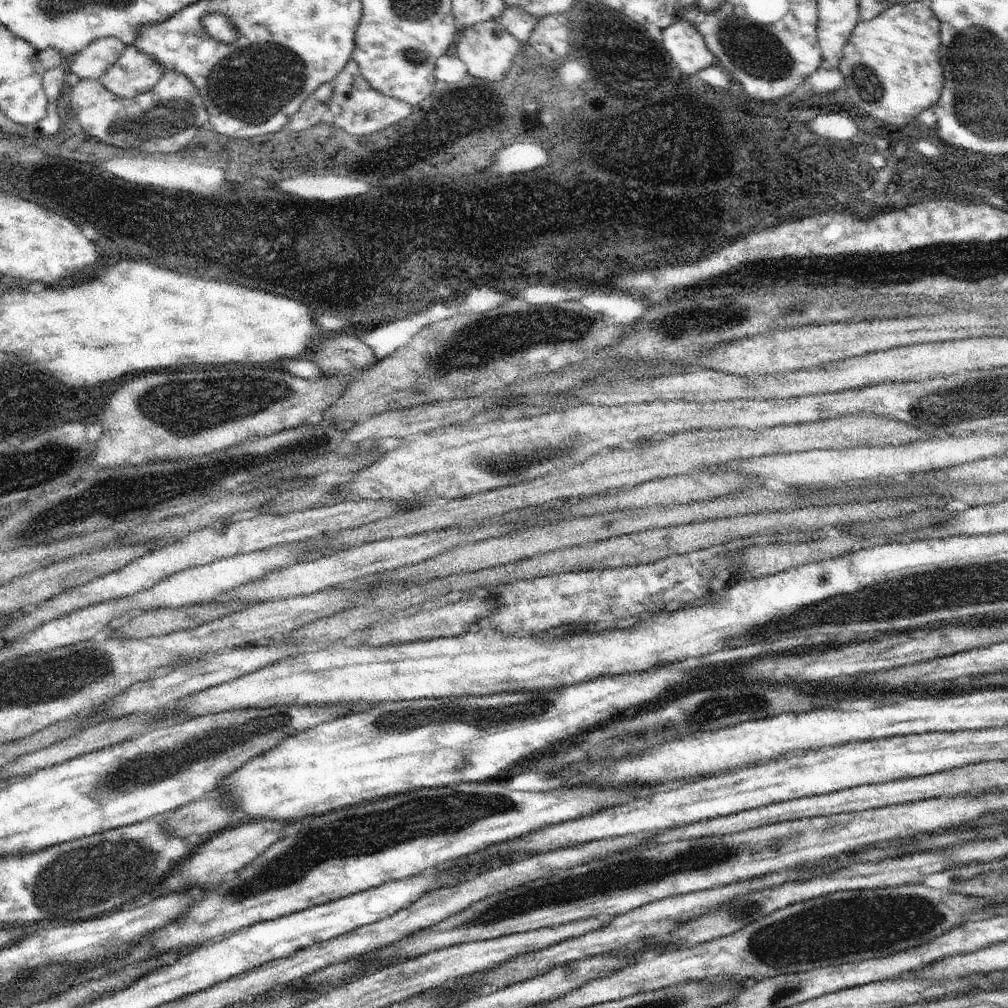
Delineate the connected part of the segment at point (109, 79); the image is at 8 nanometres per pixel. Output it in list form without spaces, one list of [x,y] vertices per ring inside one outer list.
[[[126,45],[122,56],[100,78],[100,84],[122,99],[131,99],[150,92],[164,76],[164,68],[135,45]]]

